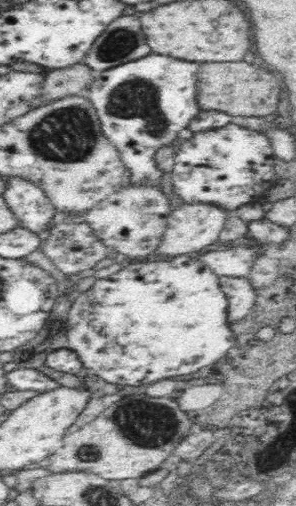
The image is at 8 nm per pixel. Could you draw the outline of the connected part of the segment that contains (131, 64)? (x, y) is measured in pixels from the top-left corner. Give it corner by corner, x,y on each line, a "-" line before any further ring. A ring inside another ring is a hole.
147,55
141,57
137,61
128,61
123,65
116,65
111,69
95,74
95,79
90,84
91,87
83,93
87,93
93,108
95,108
97,117
99,118
103,135
107,137
121,153
123,163
133,173
133,179
130,181
143,181
143,177
151,179
151,181
159,181
161,173
157,171
157,175
153,177
153,167
155,167
155,151
163,145
169,145
173,139
177,139
177,133
181,129
185,129
191,123
191,117
197,115
199,107
197,107
197,73
199,73
199,65
191,63
191,61
179,61
175,57
165,57
165,55

